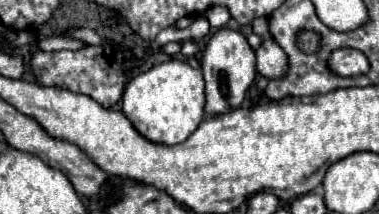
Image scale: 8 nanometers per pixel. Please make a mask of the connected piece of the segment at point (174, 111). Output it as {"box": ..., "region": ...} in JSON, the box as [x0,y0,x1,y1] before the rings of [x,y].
{"box":[121,60,205,144],"region":[[[167,60],[153,66],[151,70],[135,76],[121,100],[123,114],[133,122],[133,126],[151,142],[179,144],[185,142],[205,118],[205,82],[197,68],[191,68],[183,60]]]}

